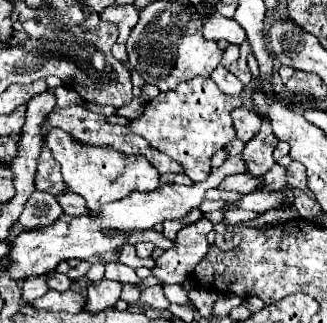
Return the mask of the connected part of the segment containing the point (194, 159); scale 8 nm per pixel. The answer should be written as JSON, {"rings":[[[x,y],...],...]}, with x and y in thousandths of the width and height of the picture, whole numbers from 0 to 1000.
{"rings":[[[593,238],[550,257],[538,276],[489,288],[477,307],[453,313],[434,356],[391,381],[391,399],[410,418],[440,424],[471,461],[550,505],[563,536],[606,567],[624,560],[648,523],[642,486],[722,424],[703,344],[740,325],[746,319],[734,294],[679,288],[642,238]]]}

